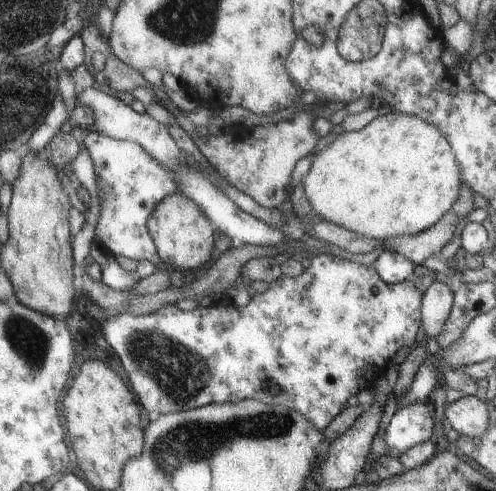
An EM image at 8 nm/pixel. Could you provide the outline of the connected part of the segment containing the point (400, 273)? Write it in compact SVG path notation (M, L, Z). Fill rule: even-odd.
M384 250L372 264L385 284L397 284L412 276L415 264L394 251Z

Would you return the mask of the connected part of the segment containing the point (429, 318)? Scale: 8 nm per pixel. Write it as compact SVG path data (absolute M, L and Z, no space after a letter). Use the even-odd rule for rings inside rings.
M439 276L429 284L421 298L421 335L426 340L436 338L445 324L451 311L453 293L449 290L448 281Z

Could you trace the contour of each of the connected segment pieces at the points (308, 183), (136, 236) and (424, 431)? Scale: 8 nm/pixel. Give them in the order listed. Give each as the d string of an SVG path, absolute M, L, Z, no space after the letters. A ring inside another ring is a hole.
M389 112L374 118L361 130L342 132L312 155L311 168L300 182L313 217L365 238L385 240L419 234L446 214L457 198L459 167L454 152L435 126L417 116L395 116Z
M95 131L88 132L81 147L89 153L101 192L94 229L96 239L113 256L125 256L133 262L147 260L158 268L161 263L147 231L147 218L159 200L177 193L173 172L167 172L163 166L151 160L135 142L113 140Z
M423 403L399 406L384 429L383 441L387 446L384 454L398 459L411 446L428 440L433 429L431 413Z

